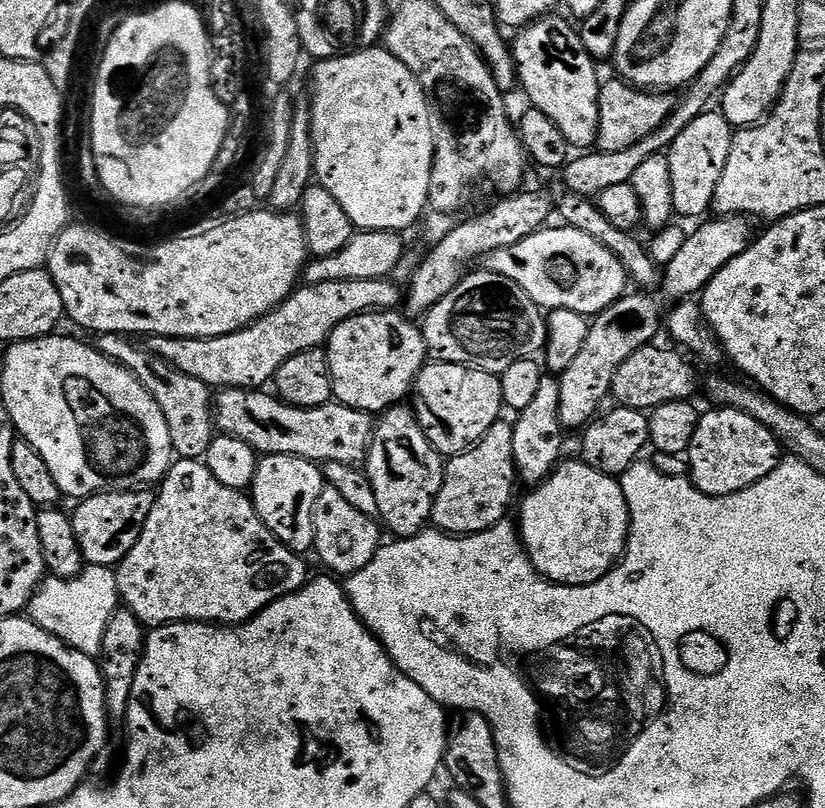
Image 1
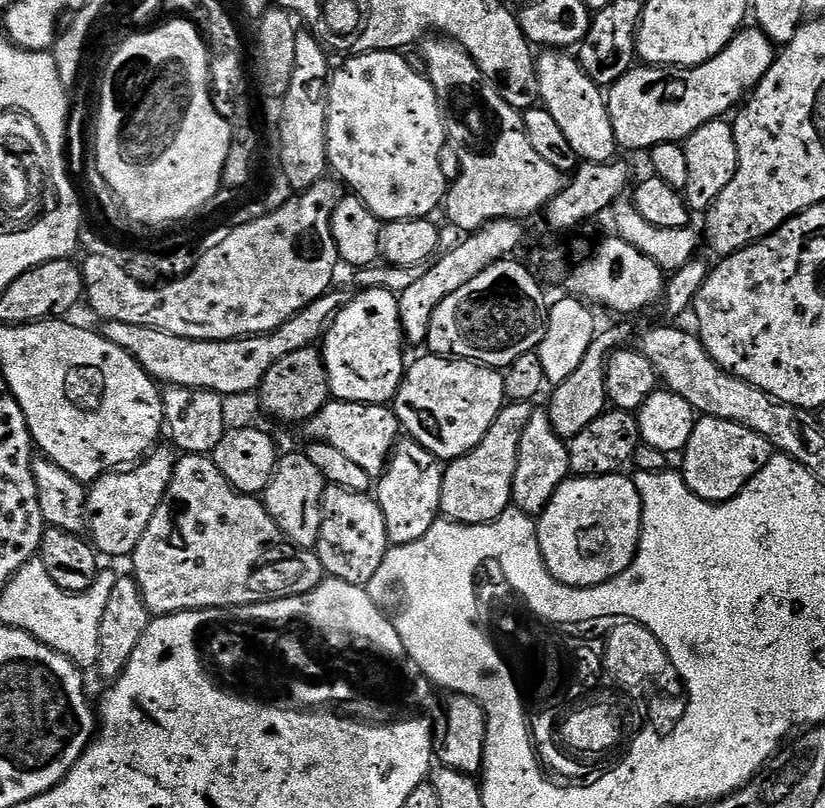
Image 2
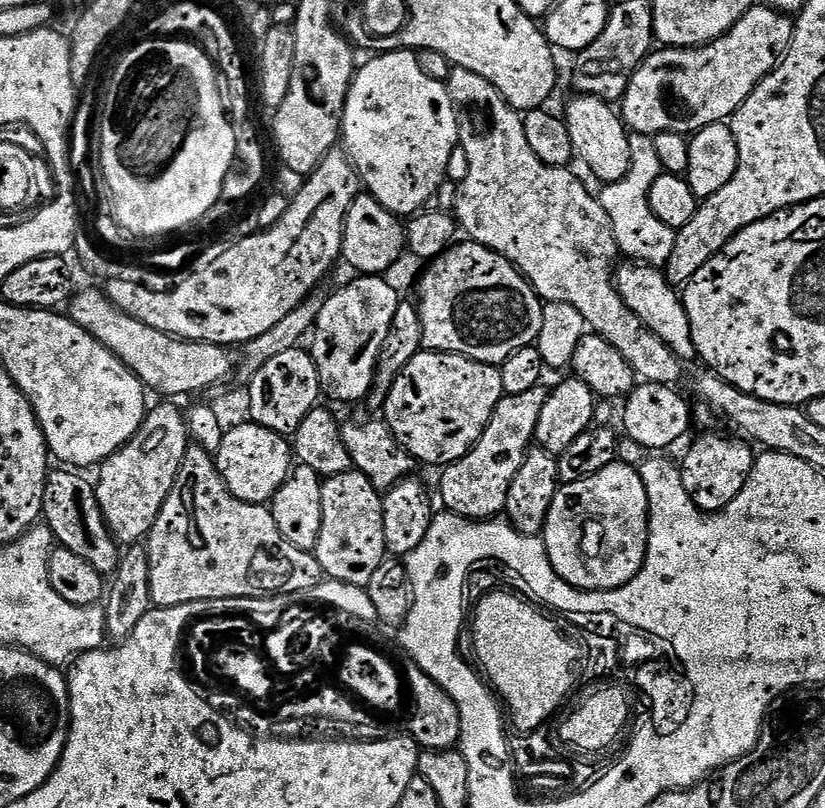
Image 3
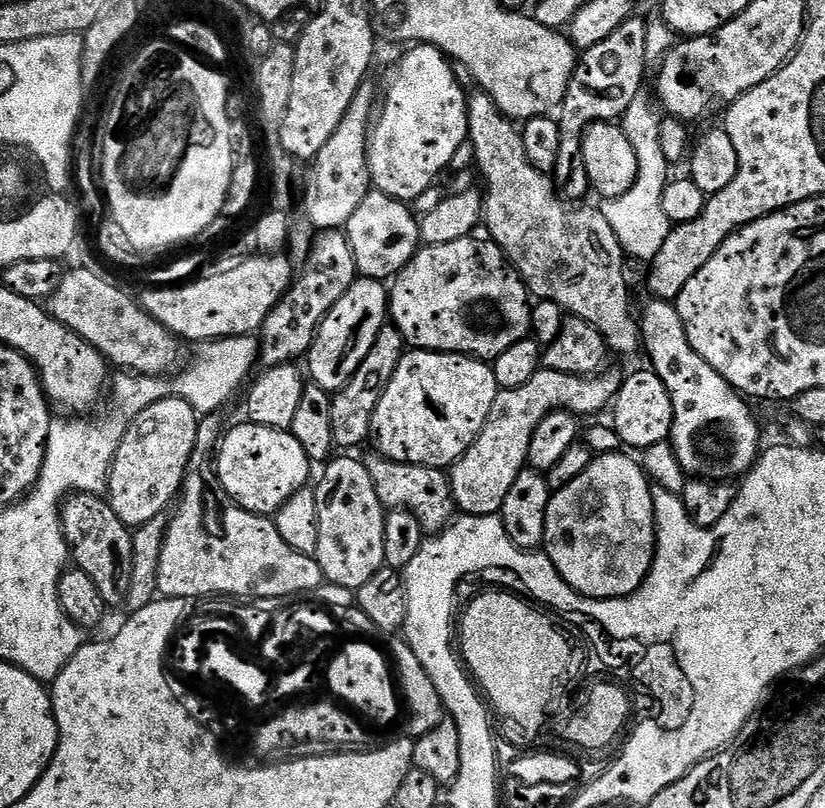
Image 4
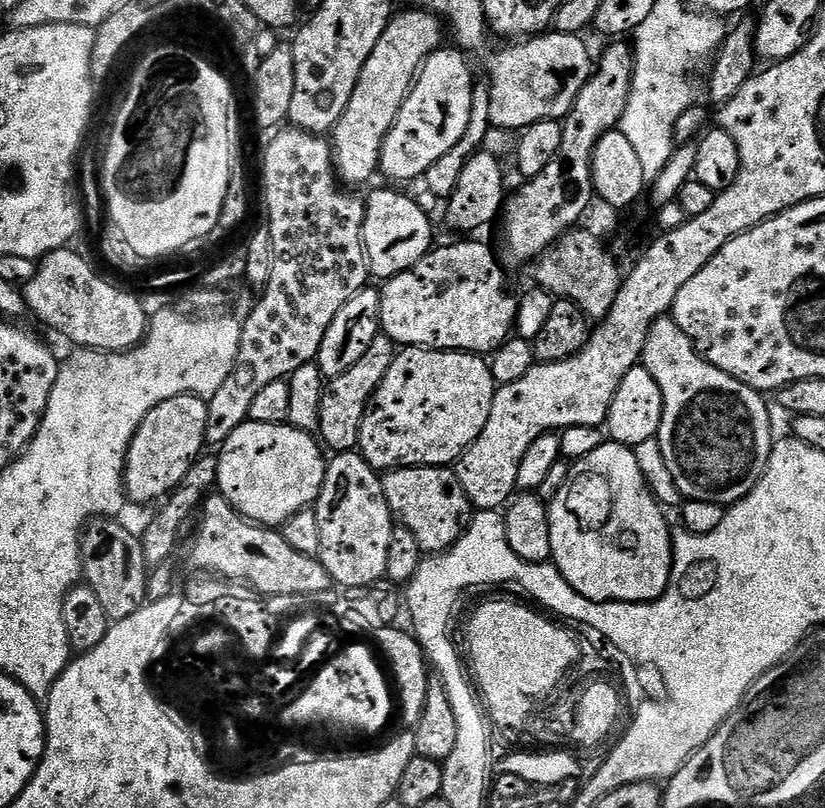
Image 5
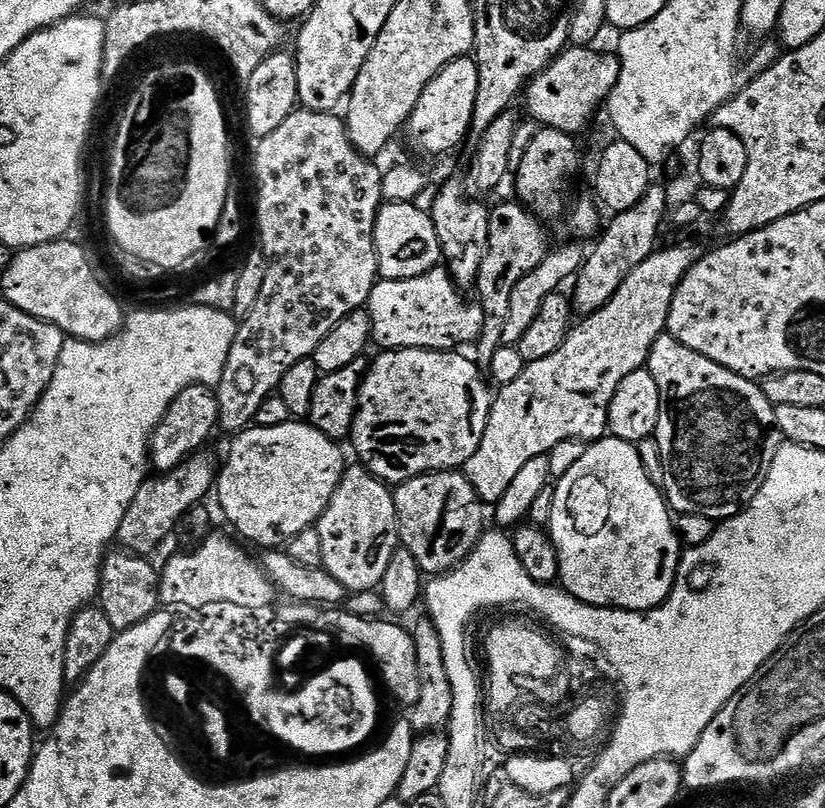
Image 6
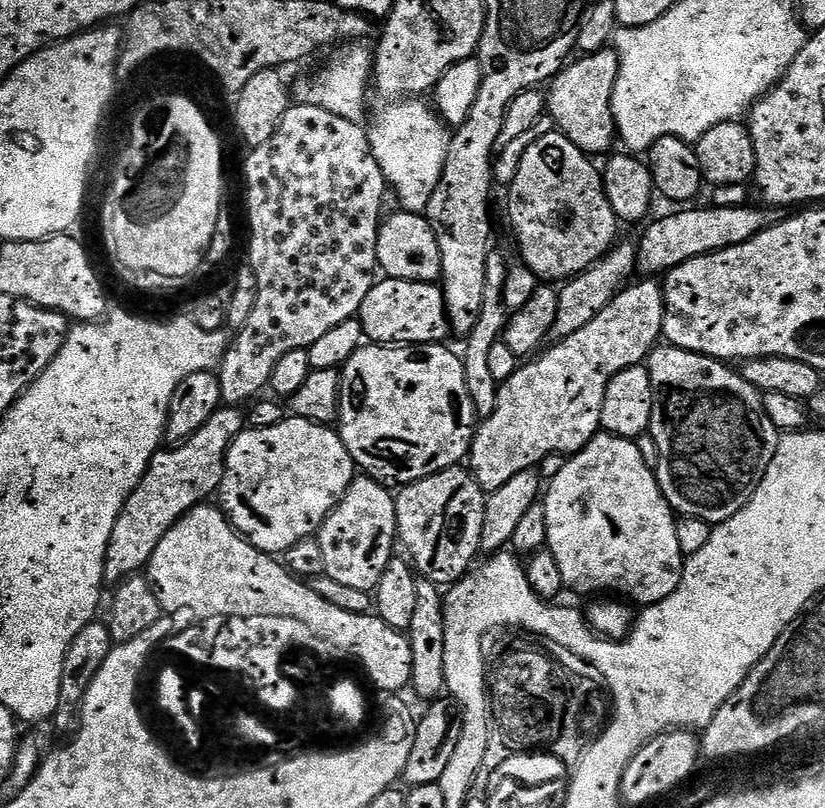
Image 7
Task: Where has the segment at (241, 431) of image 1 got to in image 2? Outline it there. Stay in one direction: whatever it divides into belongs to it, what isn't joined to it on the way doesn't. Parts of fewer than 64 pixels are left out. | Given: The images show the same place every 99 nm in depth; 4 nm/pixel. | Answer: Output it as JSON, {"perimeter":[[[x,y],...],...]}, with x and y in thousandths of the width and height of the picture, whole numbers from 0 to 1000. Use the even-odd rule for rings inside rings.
{"perimeter":[[[399,494],[390,507],[381,517],[376,517],[367,526],[366,533],[375,541],[375,546],[384,550],[399,550],[405,552],[405,557],[411,557],[413,562],[419,562],[419,567],[427,568],[438,582],[444,582],[453,592],[464,589],[470,579],[470,571],[475,567],[475,559],[487,543],[487,531],[485,520],[479,509],[470,500],[440,500],[439,498],[419,498],[418,495]]]}

